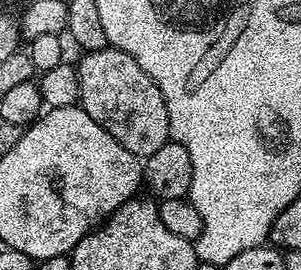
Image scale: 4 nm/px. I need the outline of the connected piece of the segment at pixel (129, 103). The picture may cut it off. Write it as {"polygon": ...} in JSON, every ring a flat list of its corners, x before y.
{"polygon":[[114,48,106,50,89,50,77,62,79,71,78,105,85,113,93,116,121,148,129,148,141,160,153,156,161,144,171,138,169,128,169,108,165,104,165,96,161,96,161,88,125,52]]}

